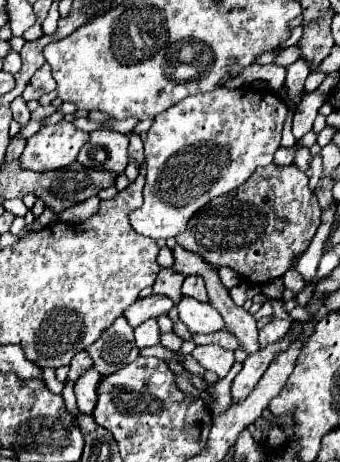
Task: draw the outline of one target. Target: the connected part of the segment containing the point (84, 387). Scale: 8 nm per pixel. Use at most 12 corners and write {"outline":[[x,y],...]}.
{"outline":[[92,368],[74,384],[80,412],[92,414],[96,384],[102,376]]}

